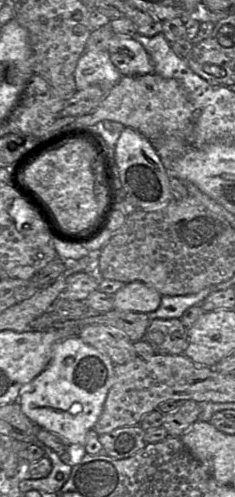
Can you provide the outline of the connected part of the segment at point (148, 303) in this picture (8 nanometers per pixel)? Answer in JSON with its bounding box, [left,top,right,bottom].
[113,281,161,314]

